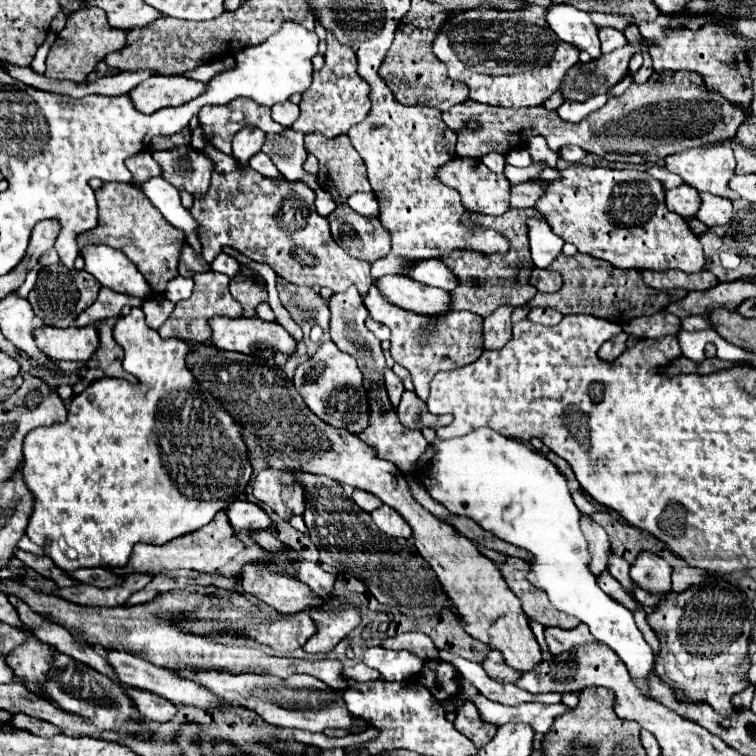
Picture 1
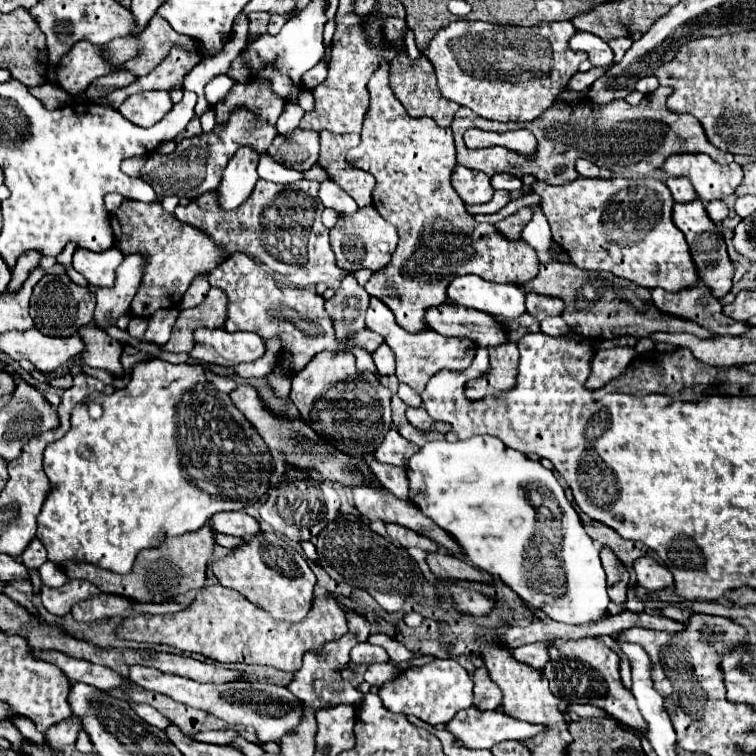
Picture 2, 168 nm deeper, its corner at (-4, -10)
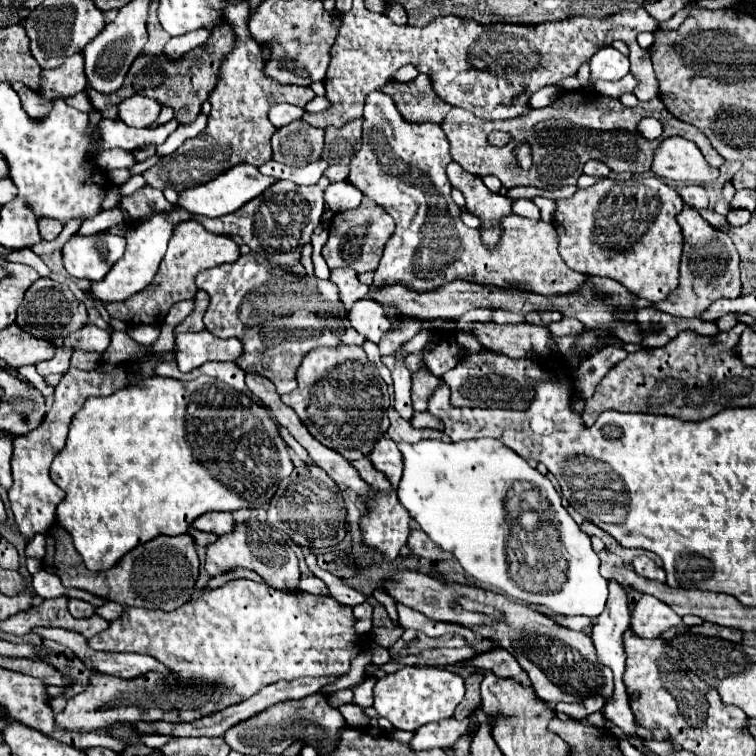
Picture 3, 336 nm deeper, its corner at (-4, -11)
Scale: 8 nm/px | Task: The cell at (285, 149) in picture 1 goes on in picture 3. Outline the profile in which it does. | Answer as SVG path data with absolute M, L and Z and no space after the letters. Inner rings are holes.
M297 119L275 131L273 143L273 159L285 165L303 167L321 157L325 131L311 127L303 119Z

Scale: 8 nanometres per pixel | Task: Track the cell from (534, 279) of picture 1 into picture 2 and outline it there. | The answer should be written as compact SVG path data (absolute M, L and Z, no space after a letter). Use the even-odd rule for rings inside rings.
M529 292L525 296L525 304L527 304L527 312L533 314L539 322L547 316L559 316L563 312L561 298L553 298L553 296L543 296L543 294Z

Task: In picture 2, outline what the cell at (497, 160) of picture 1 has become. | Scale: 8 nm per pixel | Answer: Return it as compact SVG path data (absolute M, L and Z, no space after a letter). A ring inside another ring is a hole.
M495 174L495 176L491 176L491 184L495 190L513 192L513 190L519 190L523 182L521 182L521 178L513 178L511 174Z

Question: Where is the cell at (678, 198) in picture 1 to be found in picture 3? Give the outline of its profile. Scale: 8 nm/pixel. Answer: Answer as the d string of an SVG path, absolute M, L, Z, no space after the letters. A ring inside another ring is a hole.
M685 207L677 223L681 225L683 233L683 257L681 257L681 277L679 287L669 295L669 299L653 304L659 311L677 315L677 317L697 317L703 313L713 301L723 297L739 297L741 295L741 281L739 281L739 253L737 251L715 251L719 245L725 247L729 239L711 227L695 209Z

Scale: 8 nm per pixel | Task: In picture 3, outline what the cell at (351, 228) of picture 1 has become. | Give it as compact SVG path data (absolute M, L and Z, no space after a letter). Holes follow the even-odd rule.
M365 197L359 207L351 209L351 211L335 213L331 217L329 239L323 247L323 259L327 261L329 269L351 267L357 273L375 271L377 263L383 255L383 247L385 247L387 239L393 235L393 229L395 229L393 217L381 205L377 205L369 197Z

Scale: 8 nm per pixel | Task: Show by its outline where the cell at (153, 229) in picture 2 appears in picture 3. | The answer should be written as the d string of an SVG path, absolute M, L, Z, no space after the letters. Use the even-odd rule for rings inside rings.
M185 221L175 227L175 233L169 241L167 255L163 257L163 263L153 279L139 295L133 295L133 299L125 299L125 303L115 303L115 313L111 313L111 305L107 305L107 313L115 319L125 321L127 325L161 325L169 309L185 299L193 299L197 293L195 287L195 275L203 269L217 267L223 263L235 263L239 259L239 245L225 235L215 235L203 229L197 221Z

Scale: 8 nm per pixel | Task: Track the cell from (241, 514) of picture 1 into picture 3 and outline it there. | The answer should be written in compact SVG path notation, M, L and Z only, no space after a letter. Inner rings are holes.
M205 513L205 515L199 515L193 521L195 529L209 531L209 533L215 533L215 535L229 533L233 529L233 525L235 525L235 521L233 521L231 513Z

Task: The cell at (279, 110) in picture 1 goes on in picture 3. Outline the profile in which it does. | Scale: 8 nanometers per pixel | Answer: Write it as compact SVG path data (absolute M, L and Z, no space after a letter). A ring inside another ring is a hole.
M281 103L281 105L273 105L273 107L269 109L269 119L271 119L271 123L279 129L279 127L283 127L283 125L289 125L289 123L295 121L295 119L301 119L303 113L305 113L305 111L303 111L301 107L297 107L297 105Z

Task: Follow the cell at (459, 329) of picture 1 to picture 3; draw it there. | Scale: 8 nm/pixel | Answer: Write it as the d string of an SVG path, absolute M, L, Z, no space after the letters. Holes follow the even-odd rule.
M365 297L359 299L351 309L347 319L351 321L351 327L359 331L365 339L379 343L379 339L387 333L389 329L389 319L385 315L385 307L381 303Z

